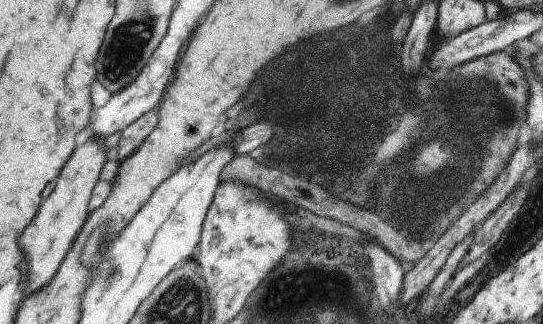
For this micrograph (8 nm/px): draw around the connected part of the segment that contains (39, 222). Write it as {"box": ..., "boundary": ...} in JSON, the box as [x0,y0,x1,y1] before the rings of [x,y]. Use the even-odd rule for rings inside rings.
{"box":[20,137,106,290],"boundary":[[[88,137],[82,146],[76,146],[66,160],[64,168],[60,170],[52,194],[40,204],[36,218],[28,224],[28,228],[20,236],[20,248],[26,254],[28,262],[28,286],[30,290],[42,288],[56,272],[58,264],[62,262],[64,256],[70,248],[70,240],[74,242],[76,234],[89,214],[87,206],[90,200],[90,192],[97,183],[102,167],[106,162],[106,149],[104,149],[104,138],[93,139]]]}

